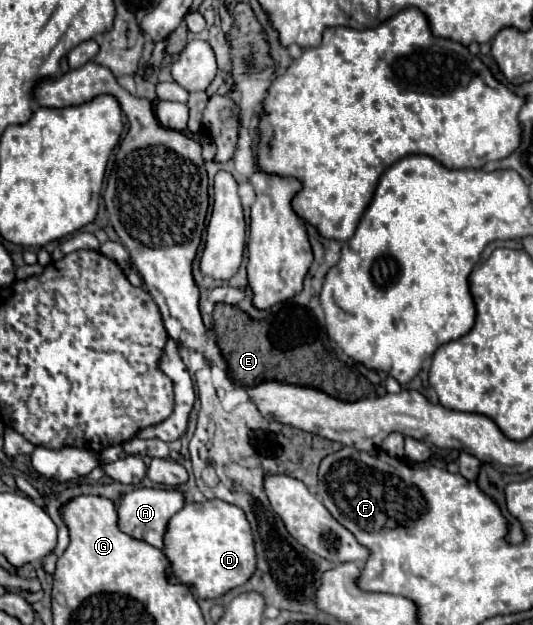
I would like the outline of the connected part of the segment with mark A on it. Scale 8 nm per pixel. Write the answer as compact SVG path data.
M138 487L130 493L126 493L118 505L118 527L126 535L138 541L146 541L158 549L164 547L164 531L174 513L178 513L184 507L184 495L174 487L174 489L148 489L148 487Z

